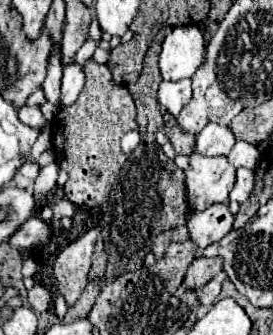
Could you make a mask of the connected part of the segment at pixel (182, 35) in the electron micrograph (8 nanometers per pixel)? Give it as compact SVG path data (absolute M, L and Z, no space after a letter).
M196 25L174 27L160 51L160 73L166 81L192 77L204 61L204 37Z

